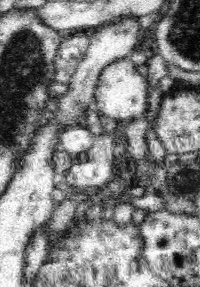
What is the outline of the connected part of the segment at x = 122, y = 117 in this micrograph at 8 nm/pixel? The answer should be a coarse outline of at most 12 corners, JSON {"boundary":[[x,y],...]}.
{"boundary":[[127,59],[108,65],[93,97],[126,130],[148,109],[149,81]]}

